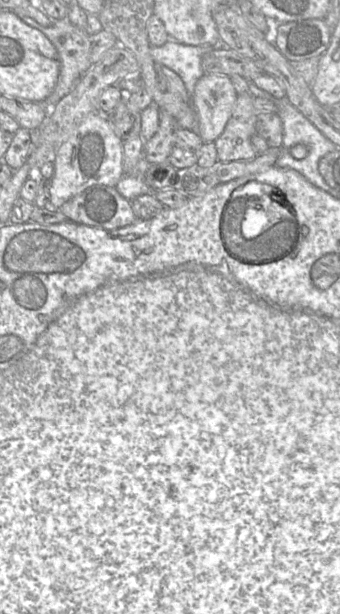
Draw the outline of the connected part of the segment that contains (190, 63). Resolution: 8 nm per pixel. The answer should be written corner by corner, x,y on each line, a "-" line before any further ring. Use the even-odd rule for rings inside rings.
170,39
162,46
151,46
150,54
157,63
179,75
192,97
197,81
205,75
202,56
214,49
210,45
186,45

